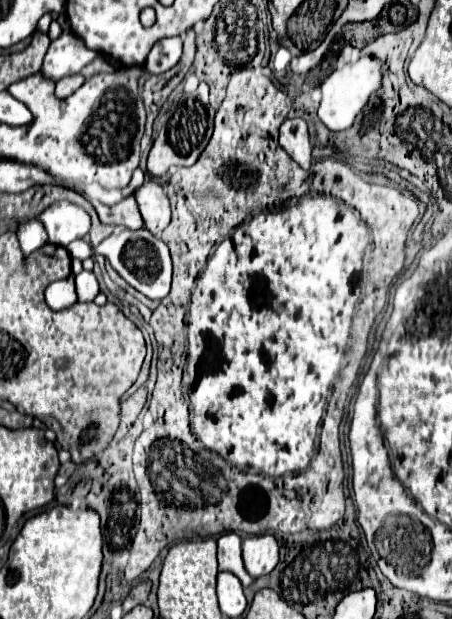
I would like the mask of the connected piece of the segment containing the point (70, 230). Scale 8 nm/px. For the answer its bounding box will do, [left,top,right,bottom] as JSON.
[40,202,90,246]

